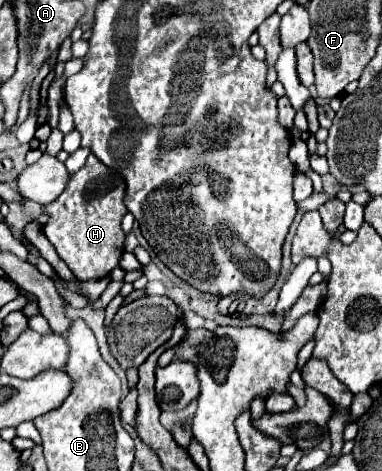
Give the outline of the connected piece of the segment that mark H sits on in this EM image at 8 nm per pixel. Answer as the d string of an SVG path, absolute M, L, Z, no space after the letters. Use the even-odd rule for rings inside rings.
M90 155L86 165L70 177L64 193L46 205L50 221L44 225L44 235L76 279L102 279L118 265L120 255L124 253L124 231L120 229L120 221L128 213L124 191L126 187L120 173L104 167L96 155Z

